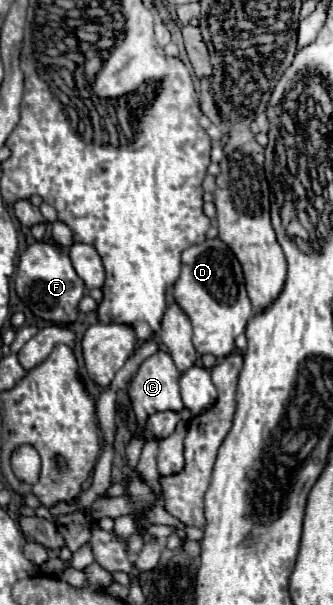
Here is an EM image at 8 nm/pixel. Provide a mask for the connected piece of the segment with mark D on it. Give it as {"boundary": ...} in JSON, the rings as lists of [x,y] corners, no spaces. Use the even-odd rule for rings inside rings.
{"boundary":[[[220,238],[204,240],[202,244],[194,244],[182,252],[182,270],[172,296],[192,322],[192,342],[200,356],[214,354],[216,358],[224,358],[232,354],[236,336],[246,330],[246,324],[254,314],[244,288],[240,262]]]}

